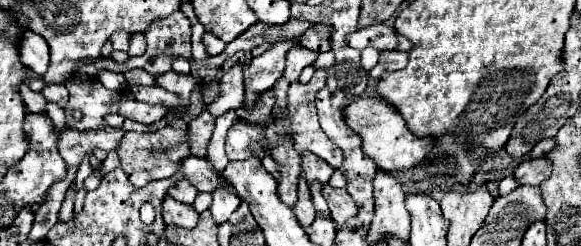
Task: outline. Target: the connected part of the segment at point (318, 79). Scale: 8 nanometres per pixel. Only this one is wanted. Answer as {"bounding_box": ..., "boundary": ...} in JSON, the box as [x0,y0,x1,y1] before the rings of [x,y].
{"bounding_box":[289,69,343,169],"boundary":[[[317,69],[313,79],[305,85],[299,81],[291,83],[289,87],[289,113],[291,113],[291,139],[295,139],[295,149],[299,153],[311,151],[317,157],[325,159],[331,167],[339,169],[343,161],[341,149],[325,137],[325,133],[317,123],[317,109],[315,109],[315,95],[325,85],[327,69]]]}

